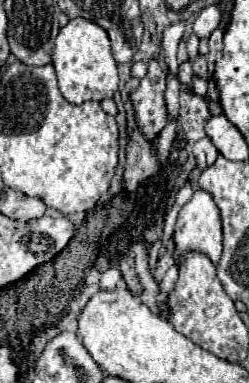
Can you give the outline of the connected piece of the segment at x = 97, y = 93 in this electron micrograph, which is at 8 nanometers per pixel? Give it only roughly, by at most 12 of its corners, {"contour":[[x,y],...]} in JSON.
{"contour":[[69,20],[53,48],[71,104],[113,98],[119,76],[109,36]]}

